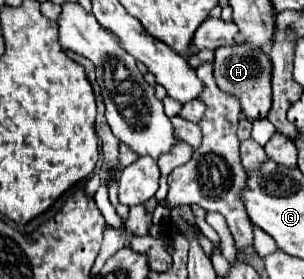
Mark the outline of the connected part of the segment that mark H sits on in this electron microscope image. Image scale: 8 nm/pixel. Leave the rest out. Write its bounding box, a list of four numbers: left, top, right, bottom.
[214,44,272,120]

